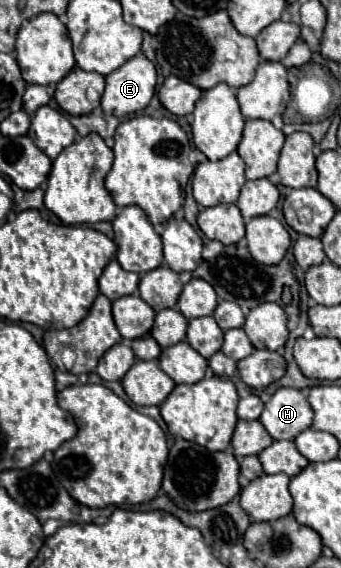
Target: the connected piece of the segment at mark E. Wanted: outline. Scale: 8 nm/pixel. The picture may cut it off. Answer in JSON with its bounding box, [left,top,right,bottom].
[101,55,157,117]

